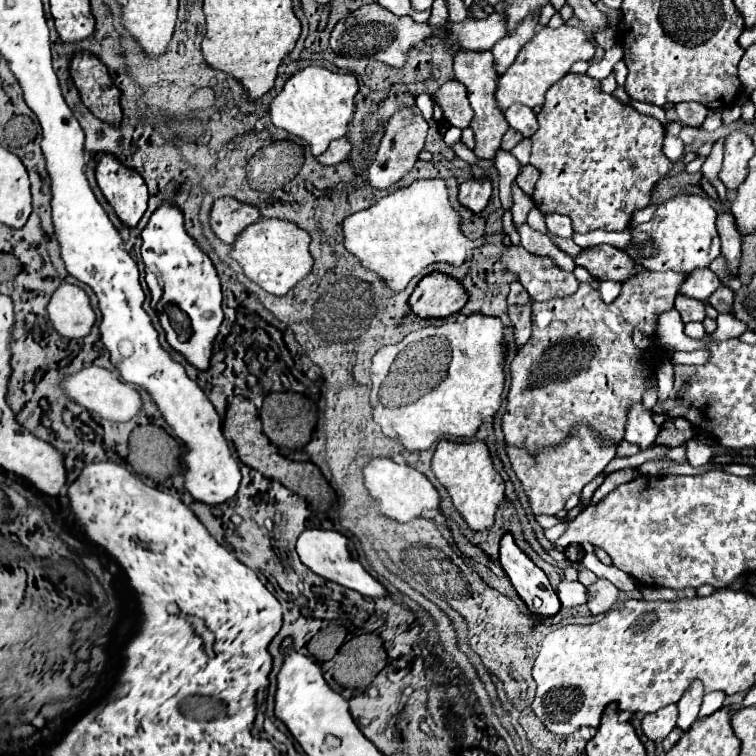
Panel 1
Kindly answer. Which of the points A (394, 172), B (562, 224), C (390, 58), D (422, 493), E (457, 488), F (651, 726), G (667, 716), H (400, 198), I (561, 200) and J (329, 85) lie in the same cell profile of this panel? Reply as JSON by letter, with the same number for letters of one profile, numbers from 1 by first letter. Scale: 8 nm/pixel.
{"A":1,"B":2,"C":3,"D":4,"E":5,"F":6,"G":6,"H":7,"I":8,"J":9}

